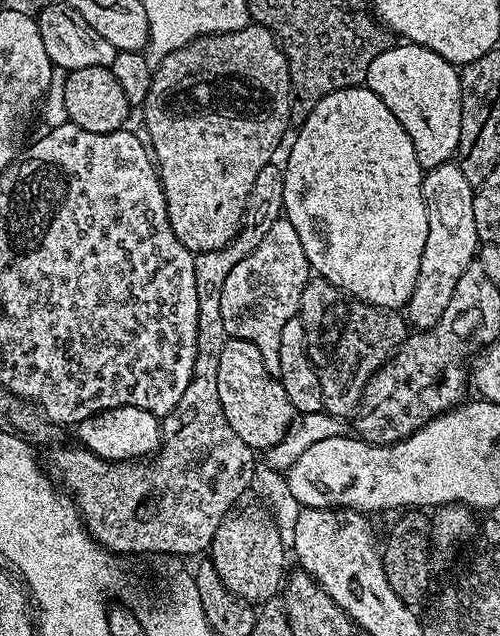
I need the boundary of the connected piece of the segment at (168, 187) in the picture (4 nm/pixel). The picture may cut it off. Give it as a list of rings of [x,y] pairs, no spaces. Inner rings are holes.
[[[248,25],[229,33],[203,35],[169,53],[154,68],[141,111],[173,233],[193,253],[221,249],[243,223],[245,201],[257,173],[276,158],[275,150],[292,126],[291,74],[274,31]]]

